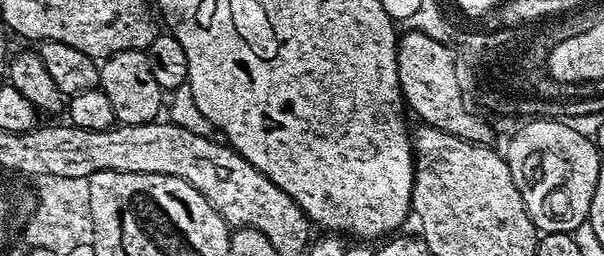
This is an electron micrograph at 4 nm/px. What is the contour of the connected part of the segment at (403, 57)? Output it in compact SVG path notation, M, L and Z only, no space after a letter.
M408 30L398 36L397 46L399 89L403 92L404 104L412 112L415 110L428 127L458 135L467 142L490 144L491 127L486 123L487 119L482 114L467 112L462 104L461 85L457 81L457 55L450 51L450 46L423 32Z

